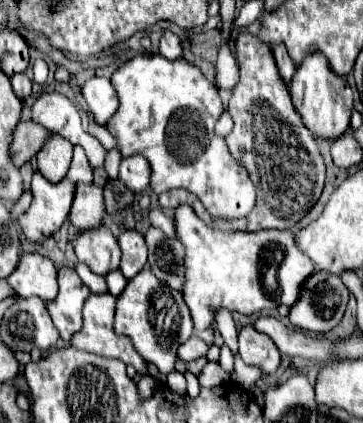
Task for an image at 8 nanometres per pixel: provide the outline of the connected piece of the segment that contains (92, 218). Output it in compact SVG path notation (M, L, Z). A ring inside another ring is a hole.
M77 184L75 200L69 212L69 222L77 228L77 232L93 230L101 226L101 218L105 214L105 198L103 188L95 184Z

